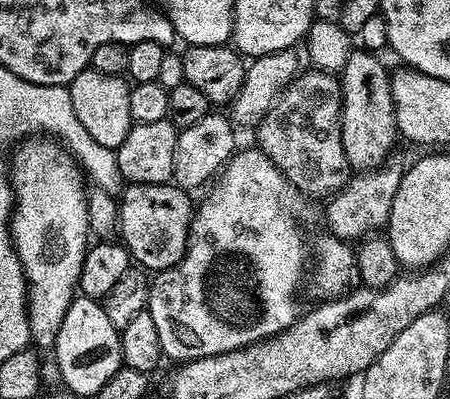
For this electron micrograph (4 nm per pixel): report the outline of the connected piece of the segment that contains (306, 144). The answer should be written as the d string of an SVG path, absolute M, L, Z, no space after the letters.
M306 70L281 93L274 109L255 130L256 143L302 193L332 194L351 175L341 137L341 81L336 75Z

